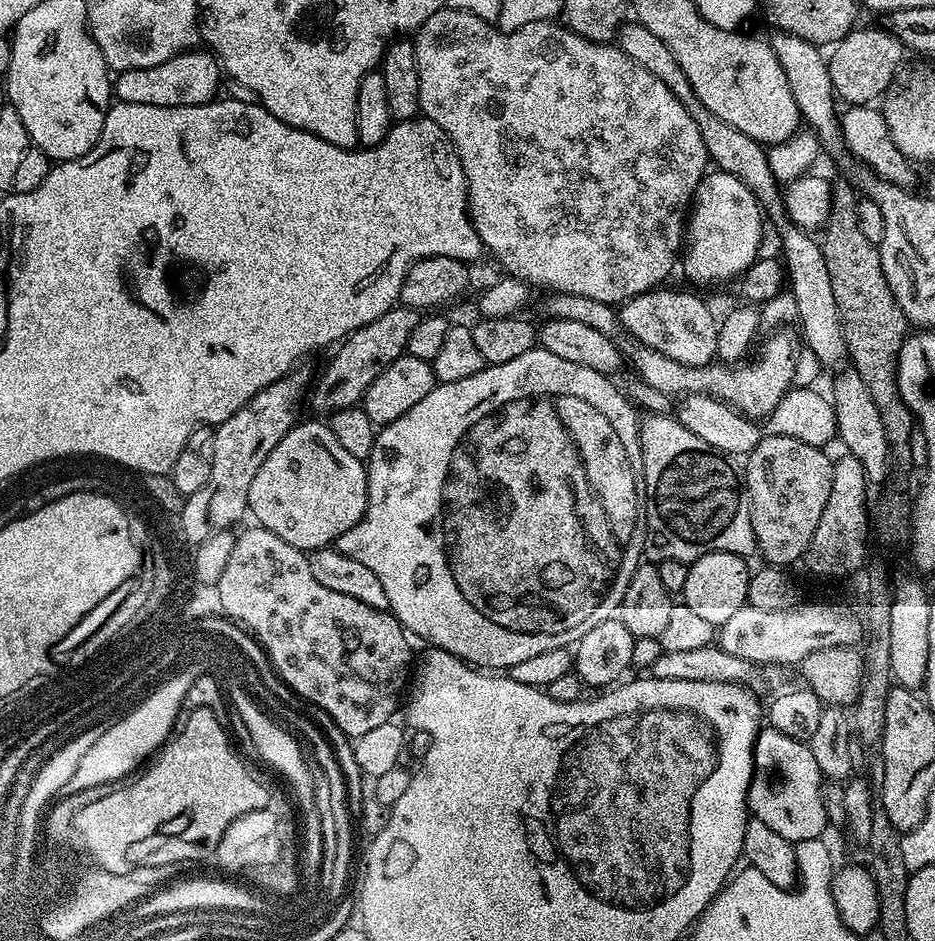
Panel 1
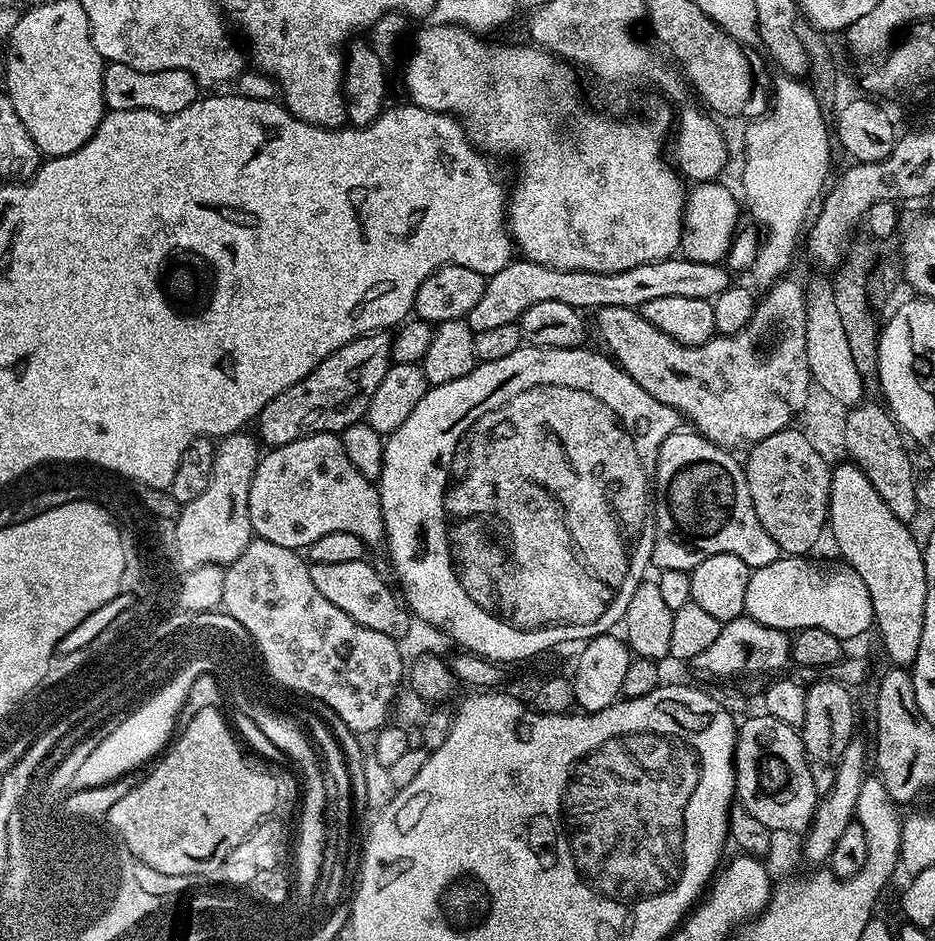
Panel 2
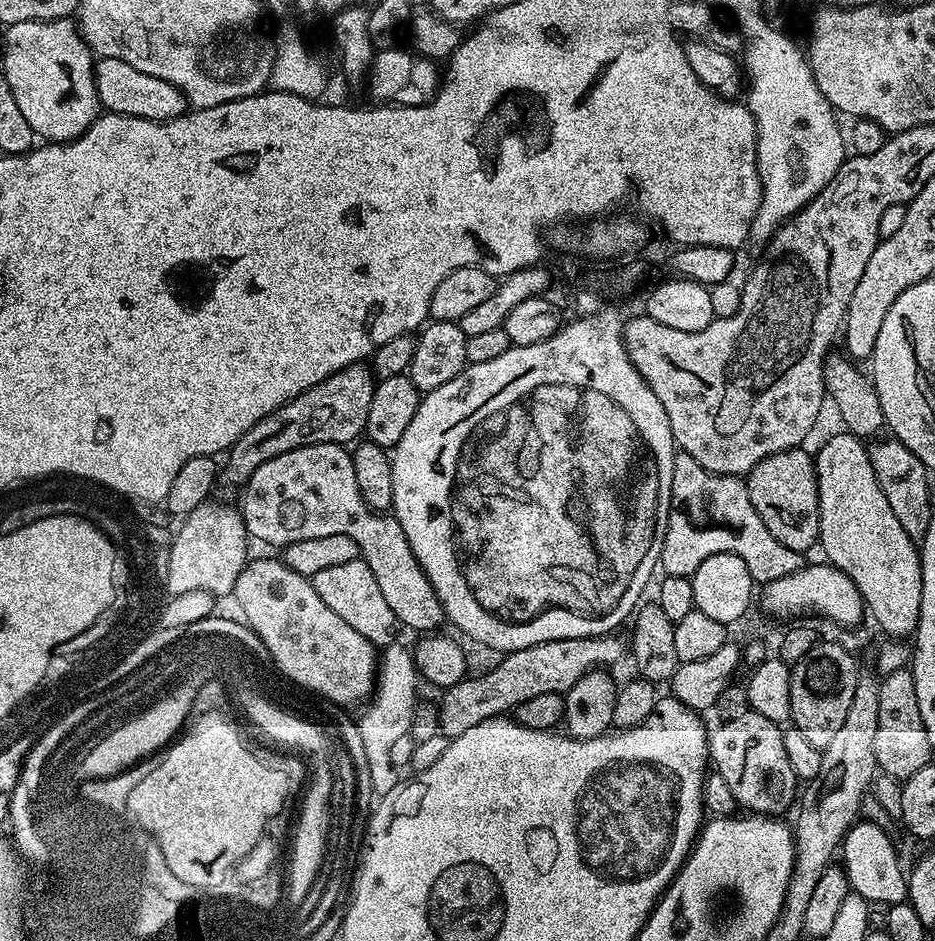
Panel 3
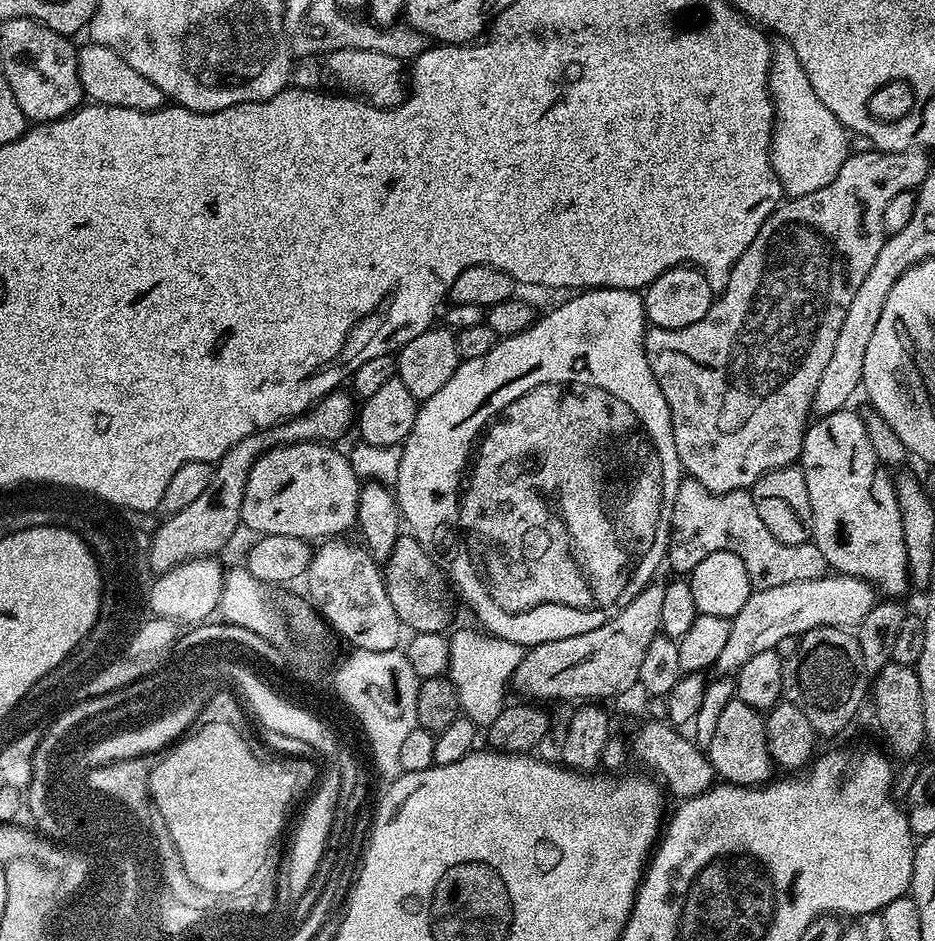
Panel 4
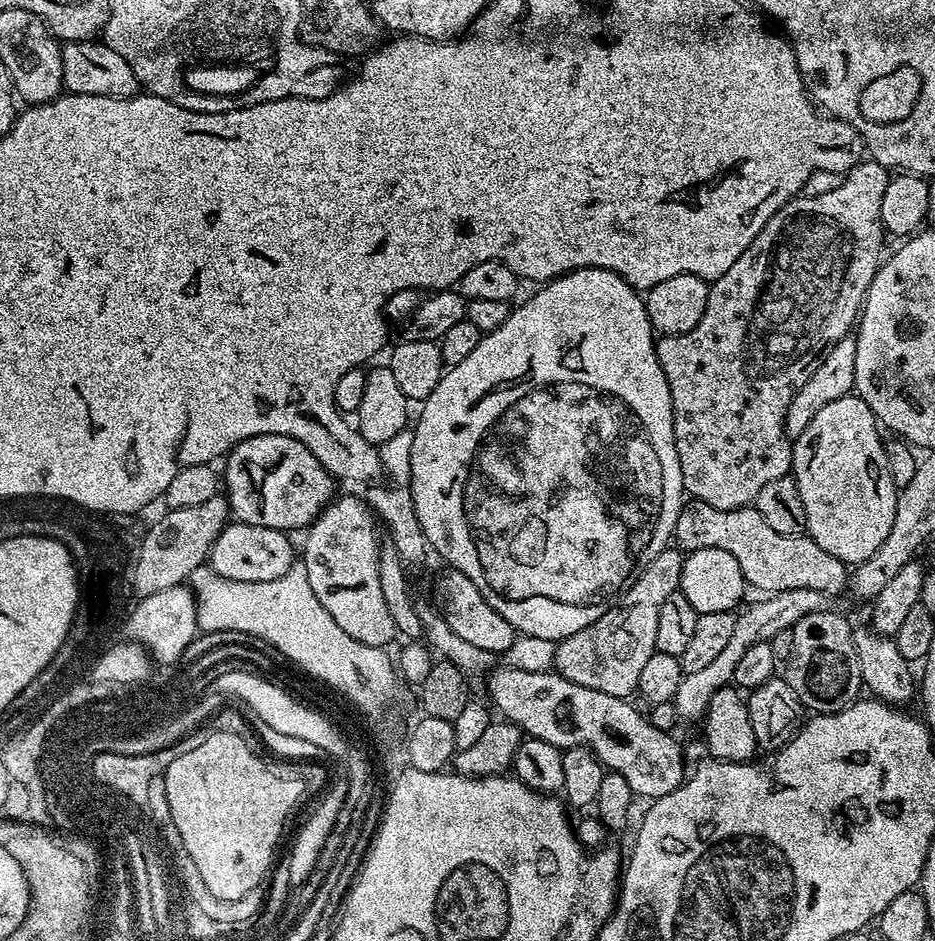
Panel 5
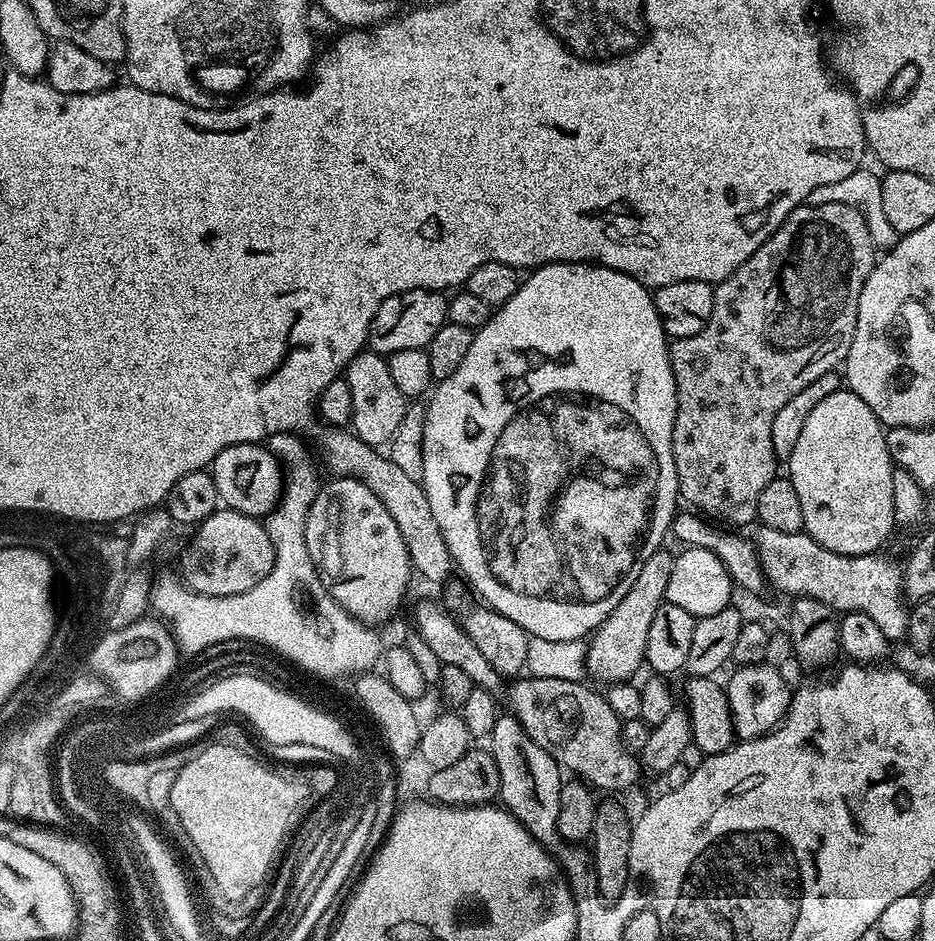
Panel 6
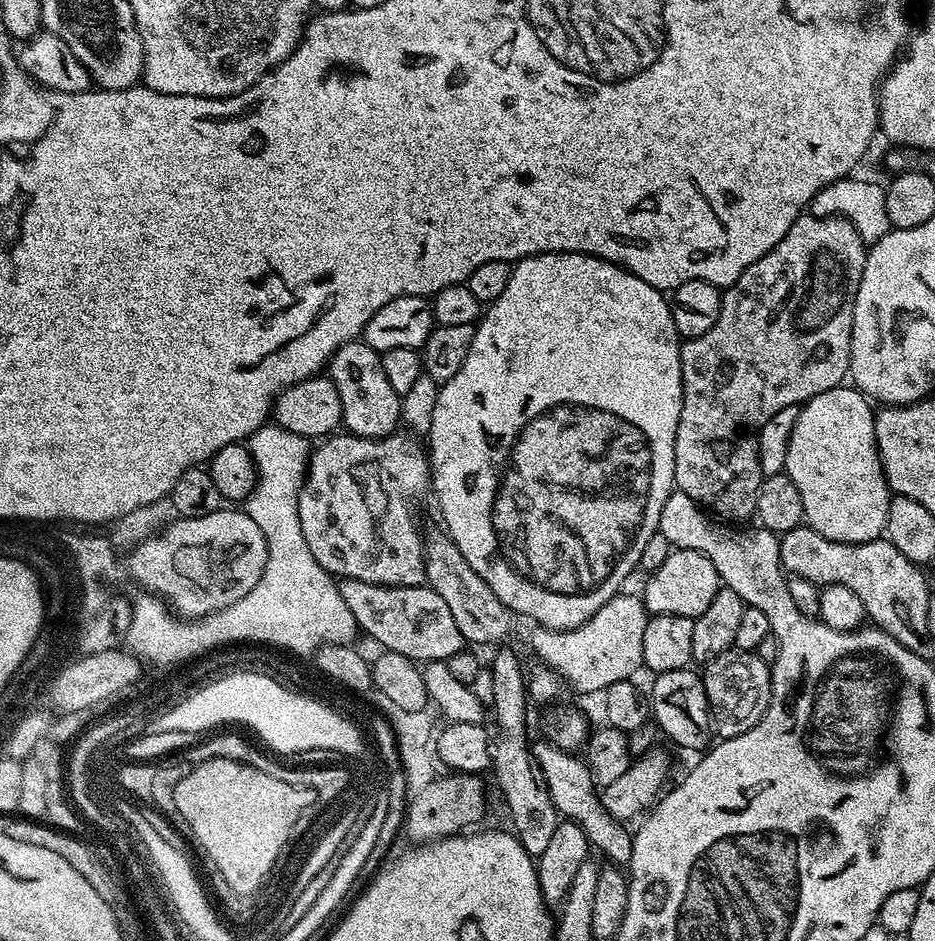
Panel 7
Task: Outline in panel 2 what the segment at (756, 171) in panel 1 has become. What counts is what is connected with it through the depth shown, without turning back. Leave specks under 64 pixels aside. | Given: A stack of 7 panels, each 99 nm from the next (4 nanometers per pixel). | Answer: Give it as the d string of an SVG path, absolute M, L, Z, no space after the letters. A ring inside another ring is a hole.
M816 276L803 289L804 297L804 329L806 330L806 362L810 366L813 385L822 387L832 397L838 398L842 406L851 410L865 399L864 386L866 380L854 366L853 355L850 354L849 339L846 338L845 327L842 326L837 307L834 306L834 290L831 283L823 282Z

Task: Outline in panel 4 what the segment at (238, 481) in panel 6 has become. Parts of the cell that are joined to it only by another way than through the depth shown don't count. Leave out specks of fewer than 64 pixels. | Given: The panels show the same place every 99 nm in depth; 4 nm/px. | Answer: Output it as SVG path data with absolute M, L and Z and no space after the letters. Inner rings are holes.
M328 442L287 444L260 455L250 470L250 478L246 478L246 498L242 498L240 515L243 527L260 536L302 538L309 542L336 538L348 527L351 529L356 523L362 480L351 468L349 457L336 448L339 447Z

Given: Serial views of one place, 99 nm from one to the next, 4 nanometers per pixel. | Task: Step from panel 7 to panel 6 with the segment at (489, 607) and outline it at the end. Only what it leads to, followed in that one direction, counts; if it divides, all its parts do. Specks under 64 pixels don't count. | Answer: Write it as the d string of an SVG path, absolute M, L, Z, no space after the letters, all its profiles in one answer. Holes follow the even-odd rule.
M332 426L320 436L320 452L324 455L324 464L332 471L333 477L352 476L360 480L386 506L390 518L398 526L402 538L406 542L406 550L412 558L417 573L420 572L432 584L440 584L451 572L454 572L452 555L446 546L446 538L442 538L442 530L438 530L438 522L434 522L434 514L430 514L430 502L426 502L424 485L414 481L409 475L396 466L388 454L380 457L375 447L362 442L351 431L340 426Z

